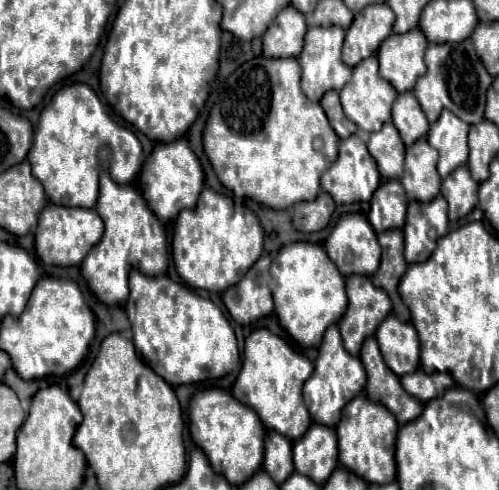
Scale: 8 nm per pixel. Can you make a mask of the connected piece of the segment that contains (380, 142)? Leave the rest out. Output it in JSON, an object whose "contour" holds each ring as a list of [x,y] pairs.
{"contour":[[[384,124],[380,132],[370,134],[368,152],[376,160],[382,178],[400,178],[404,166],[404,142],[394,124]]]}

